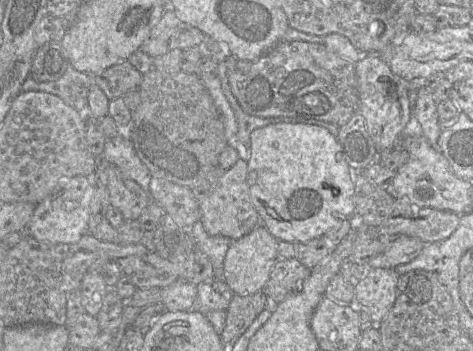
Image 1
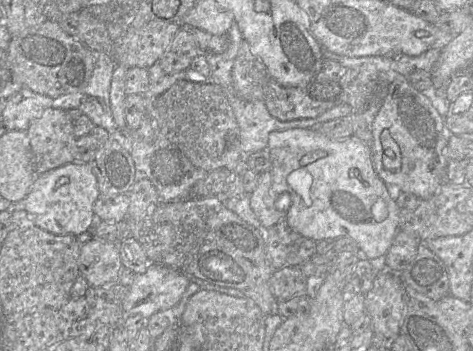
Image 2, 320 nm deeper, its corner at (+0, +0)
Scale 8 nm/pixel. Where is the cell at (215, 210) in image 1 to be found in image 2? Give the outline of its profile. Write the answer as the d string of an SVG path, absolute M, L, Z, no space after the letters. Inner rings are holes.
M259 173L256 188L250 193L250 206L264 227L276 224L280 219L285 220L285 213L291 205L289 193L275 194L272 200L269 190L271 188L271 173Z

